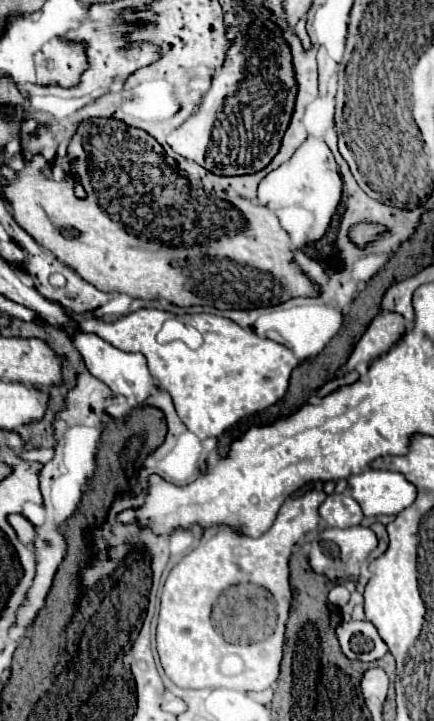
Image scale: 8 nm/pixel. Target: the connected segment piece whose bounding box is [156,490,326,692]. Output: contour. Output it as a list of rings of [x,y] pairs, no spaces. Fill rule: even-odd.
[[[320,490],[306,492],[298,498],[288,498],[272,528],[260,538],[236,536],[232,530],[202,540],[190,554],[186,554],[166,578],[162,588],[162,604],[156,630],[156,648],[160,654],[166,676],[180,688],[232,688],[232,690],[266,690],[280,672],[283,658],[285,627],[290,611],[290,584],[288,584],[288,560],[294,546],[306,534],[320,524],[319,508],[326,494]],[[256,584],[266,588],[278,604],[278,628],[260,642],[254,644],[230,644],[226,642],[210,622],[214,600],[230,586]]]

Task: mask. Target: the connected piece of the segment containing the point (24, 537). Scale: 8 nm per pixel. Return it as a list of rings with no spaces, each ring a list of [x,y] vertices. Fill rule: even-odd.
[[[10,514],[8,516],[8,524],[16,530],[16,536],[18,536],[20,542],[26,542],[26,544],[32,542],[34,528],[32,528],[32,524],[22,514]]]

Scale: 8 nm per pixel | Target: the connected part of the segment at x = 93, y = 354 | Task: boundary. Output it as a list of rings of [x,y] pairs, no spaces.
[[[72,326],[72,330],[64,330],[68,334],[68,338],[72,340],[74,348],[82,354],[84,364],[88,368],[88,372],[92,376],[96,376],[98,380],[102,380],[112,392],[122,394],[126,398],[134,396],[136,402],[144,402],[146,396],[150,396],[156,390],[156,382],[150,376],[148,368],[146,368],[146,358],[142,354],[128,354],[122,352],[118,348],[114,348],[112,344],[108,344],[106,340],[102,340],[96,334],[80,334],[80,330],[76,330],[76,326]]]

